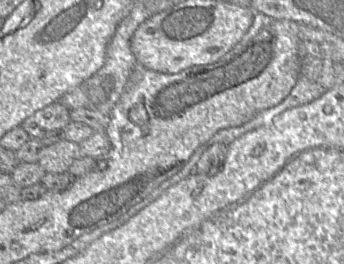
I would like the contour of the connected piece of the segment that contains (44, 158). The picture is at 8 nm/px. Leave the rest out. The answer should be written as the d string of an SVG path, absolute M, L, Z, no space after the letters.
M62 139L44 147L38 164L46 173L66 173L73 162L81 157L78 143Z

